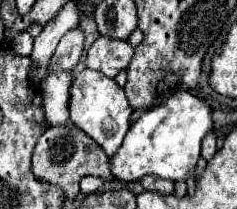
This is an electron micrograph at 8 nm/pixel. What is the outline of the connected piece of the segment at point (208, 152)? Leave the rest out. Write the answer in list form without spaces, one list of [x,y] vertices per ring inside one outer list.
[[[210,131],[204,139],[202,139],[202,157],[208,161],[212,159],[216,153],[216,135]]]

